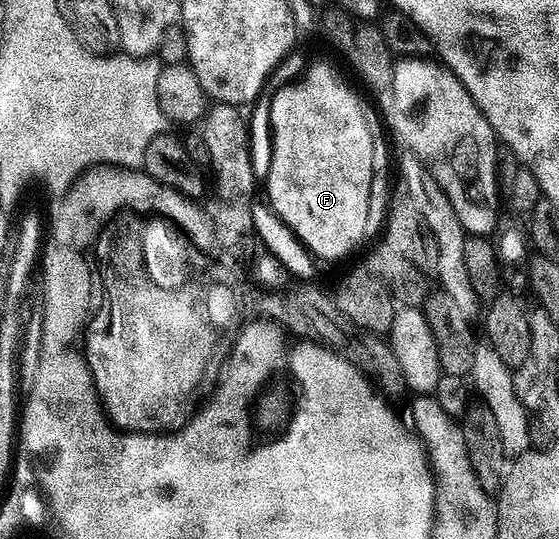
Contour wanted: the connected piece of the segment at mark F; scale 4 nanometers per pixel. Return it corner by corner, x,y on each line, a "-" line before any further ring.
314,62
299,78
277,89
272,95
272,103
269,105
269,121
271,123
272,160
267,179
272,182
272,199
276,199
276,207
280,207
275,218
279,220
287,230
291,231
297,240
304,242
305,252
320,251
320,255
336,255
341,261
348,259
348,254
365,242
365,220
367,201
370,200
371,165
373,164
374,145
372,144
374,132
368,128
368,119
364,116
364,107
360,99
340,80
340,75
328,63

